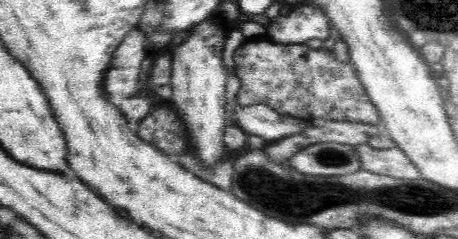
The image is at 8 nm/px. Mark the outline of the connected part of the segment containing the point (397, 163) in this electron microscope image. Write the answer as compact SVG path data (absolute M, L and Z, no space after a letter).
M364 143L354 146L354 150L360 158L362 170L400 179L415 180L421 177L418 169L398 145L395 148L377 149Z

